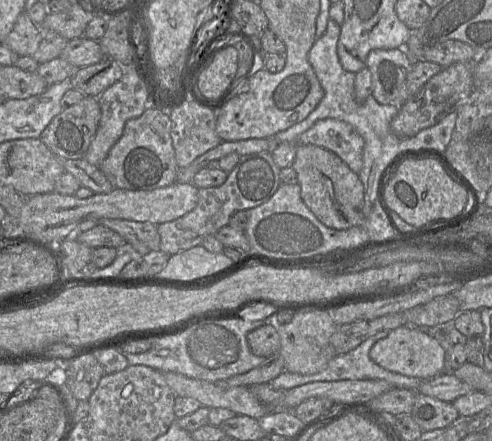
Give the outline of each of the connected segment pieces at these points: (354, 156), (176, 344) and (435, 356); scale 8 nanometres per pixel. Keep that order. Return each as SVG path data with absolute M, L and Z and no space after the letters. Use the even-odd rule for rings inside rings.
M332 118L318 120L297 138L295 144L313 144L332 151L357 174L363 167L364 139L344 121Z
M270 317L256 321L242 318L209 320L191 326L176 335L152 338L152 347L144 353L122 353L126 356L129 365L145 365L160 372L171 371L189 378L215 382L246 373L264 362L265 357L256 356L251 352L247 334L269 323Z
M412 325L390 330L387 337L374 344L369 355L372 361L386 370L421 380L432 379L445 370L443 347L434 337Z

